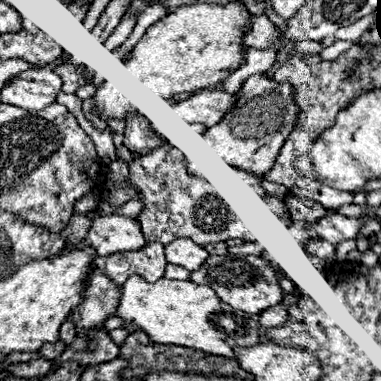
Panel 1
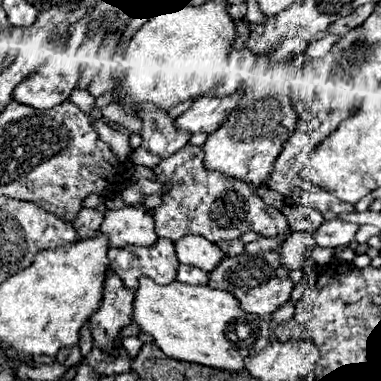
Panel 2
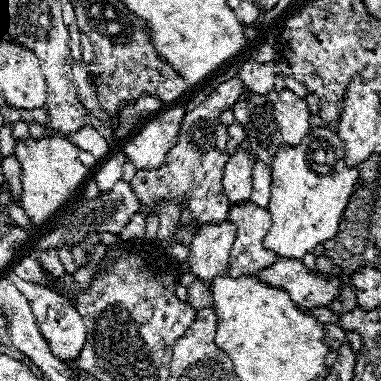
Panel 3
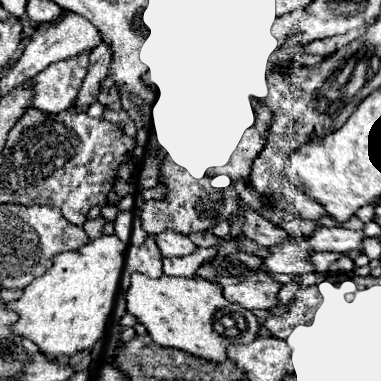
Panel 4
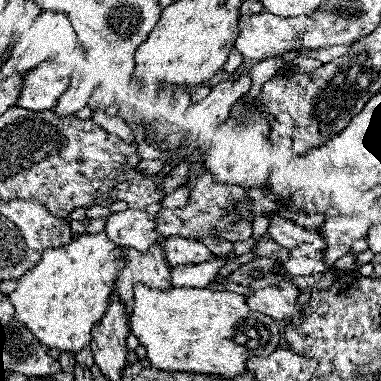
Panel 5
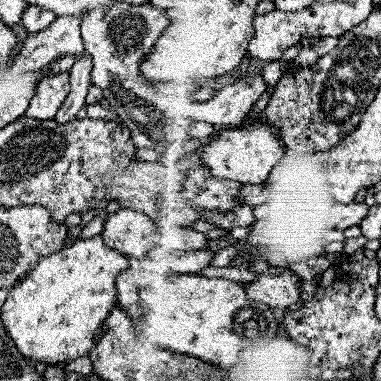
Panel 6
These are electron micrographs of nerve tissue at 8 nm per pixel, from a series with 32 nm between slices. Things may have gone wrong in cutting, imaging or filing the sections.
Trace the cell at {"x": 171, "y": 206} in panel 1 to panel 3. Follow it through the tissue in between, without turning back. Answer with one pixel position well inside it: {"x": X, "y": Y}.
{"x": 194, "y": 168}

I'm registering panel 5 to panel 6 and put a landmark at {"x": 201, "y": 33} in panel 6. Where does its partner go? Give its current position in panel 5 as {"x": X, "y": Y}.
{"x": 193, "y": 32}

